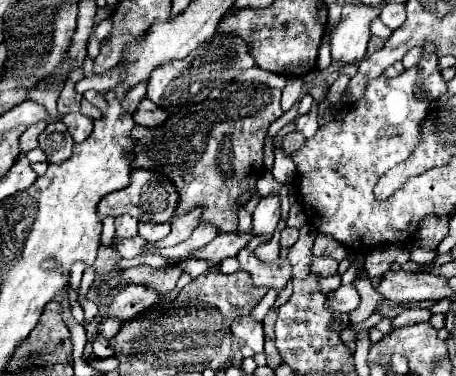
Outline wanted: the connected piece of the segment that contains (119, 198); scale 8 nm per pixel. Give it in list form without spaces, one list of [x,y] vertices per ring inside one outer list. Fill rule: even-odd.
[[[134,170],[130,174],[130,184],[118,192],[110,192],[104,196],[98,204],[98,214],[100,218],[104,216],[120,216],[120,214],[130,214],[138,218],[140,222],[168,222],[176,210],[178,194],[172,186],[172,182],[158,172],[150,170]]]

